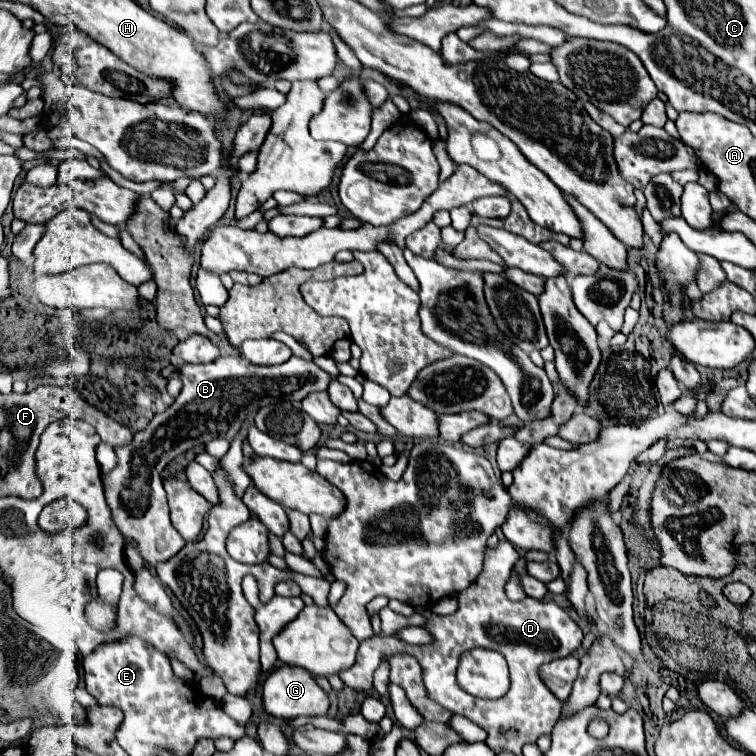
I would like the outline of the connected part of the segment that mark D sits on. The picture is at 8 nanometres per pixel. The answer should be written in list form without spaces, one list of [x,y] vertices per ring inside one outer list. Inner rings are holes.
[[[502,539],[496,547],[486,547],[482,573],[478,581],[470,585],[470,589],[458,595],[458,609],[452,615],[434,615],[431,610],[422,613],[426,625],[422,625],[430,635],[432,643],[428,645],[408,645],[394,635],[384,635],[376,639],[368,639],[360,643],[356,663],[342,671],[340,677],[346,687],[354,689],[356,693],[368,693],[372,689],[374,671],[390,661],[394,653],[408,653],[418,659],[422,667],[422,681],[428,691],[428,697],[434,699],[444,709],[462,715],[482,729],[486,729],[488,739],[486,745],[496,753],[510,751],[514,755],[522,753],[522,747],[528,743],[536,743],[540,735],[550,735],[552,727],[560,717],[560,701],[546,689],[538,675],[538,667],[542,663],[568,657],[576,651],[582,643],[582,629],[574,623],[574,619],[556,603],[546,603],[534,597],[524,597],[522,601],[510,601],[506,597],[506,583],[510,579],[510,571],[520,559],[518,551],[510,541]],[[484,647],[500,651],[510,667],[512,687],[500,699],[478,699],[462,691],[456,683],[456,667],[458,659],[464,651]]]

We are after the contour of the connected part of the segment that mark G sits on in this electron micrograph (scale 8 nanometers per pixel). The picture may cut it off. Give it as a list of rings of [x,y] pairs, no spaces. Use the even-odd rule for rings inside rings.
[[[282,665],[280,669],[272,671],[266,677],[262,685],[262,701],[264,701],[264,709],[270,715],[282,717],[282,719],[296,719],[300,715],[306,715],[306,717],[326,715],[330,709],[330,699],[326,691],[316,683],[314,675],[310,675],[302,667],[288,667],[288,665]]]

